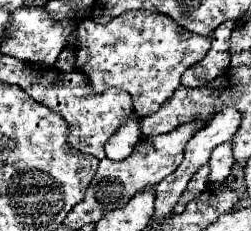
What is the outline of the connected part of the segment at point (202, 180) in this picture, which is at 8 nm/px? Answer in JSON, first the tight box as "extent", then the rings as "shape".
{"extent":[174,164,208,212],"shape":[[[204,164],[194,176],[192,176],[192,180],[190,180],[190,184],[186,186],[186,190],[184,190],[184,194],[180,196],[180,200],[178,200],[178,204],[174,206],[174,212],[182,212],[184,208],[186,208],[186,204],[190,202],[190,200],[194,200],[204,188],[206,188],[206,184],[208,184],[208,164]]]}

